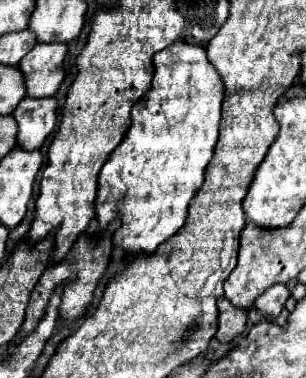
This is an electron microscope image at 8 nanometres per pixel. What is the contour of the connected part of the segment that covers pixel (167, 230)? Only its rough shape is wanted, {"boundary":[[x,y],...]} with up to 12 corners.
{"boundary":[[205,49],[153,57],[99,173],[97,231],[151,255],[179,231],[219,137]]}

